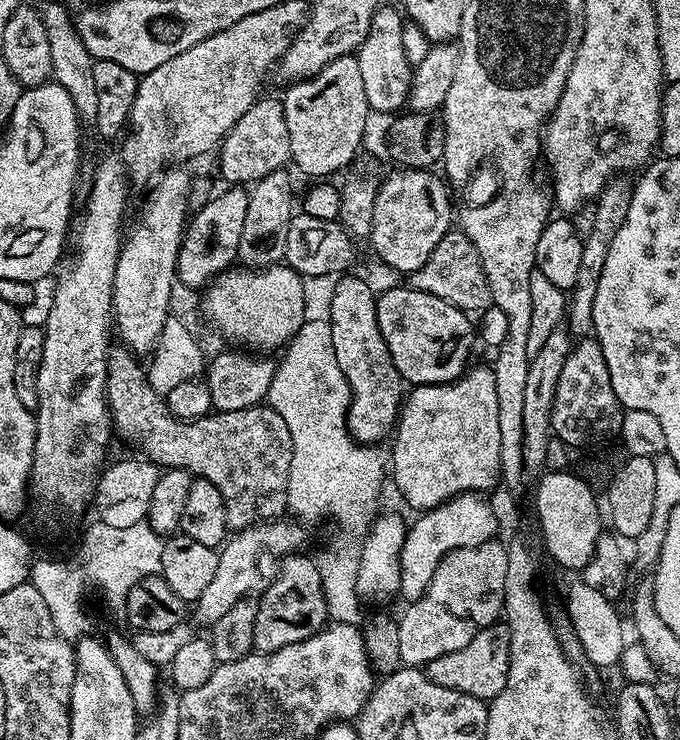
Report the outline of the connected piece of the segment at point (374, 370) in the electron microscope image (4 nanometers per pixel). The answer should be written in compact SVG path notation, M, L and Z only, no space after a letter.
M344 274L335 281L332 288L332 297L328 300L328 313L326 319L330 324L330 335L334 337L334 358L338 358L338 366L342 374L346 374L346 382L352 391L352 401L348 407L348 435L357 444L365 446L376 446L381 442L384 435L395 429L396 421L402 407L402 379L394 366L390 350L387 349L385 338L378 328L378 317L376 311L377 293L360 276Z

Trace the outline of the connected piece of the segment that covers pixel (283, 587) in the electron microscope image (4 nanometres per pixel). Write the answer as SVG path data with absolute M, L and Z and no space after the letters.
M293 554L284 557L278 565L278 571L268 583L267 588L259 593L256 609L258 616L254 618L254 636L252 638L253 649L257 652L277 652L284 646L294 646L294 642L302 642L310 638L314 633L325 627L329 619L328 603L322 590L322 578L315 559L312 560L305 554Z

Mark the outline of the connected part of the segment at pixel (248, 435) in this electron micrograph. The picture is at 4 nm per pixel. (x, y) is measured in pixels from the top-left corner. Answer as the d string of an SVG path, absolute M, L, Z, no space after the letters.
M125 346L109 347L108 377L108 410L112 414L115 431L124 440L133 440L141 448L143 455L161 469L181 468L192 473L193 477L214 482L222 502L226 506L226 522L233 533L255 524L266 524L270 520L279 520L289 511L288 479L290 478L290 458L292 457L292 439L290 429L278 410L267 403L255 404L246 410L229 412L213 411L191 422L181 422L172 415L168 401L163 395L155 392L148 381L145 365Z

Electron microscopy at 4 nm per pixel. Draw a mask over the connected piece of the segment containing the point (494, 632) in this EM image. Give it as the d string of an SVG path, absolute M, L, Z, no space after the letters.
M500 622L474 634L474 638L470 638L470 642L462 650L454 650L454 654L444 654L442 658L434 658L434 662L426 665L430 682L446 686L446 690L458 690L462 694L470 694L485 702L491 702L495 696L502 694L509 670L508 630Z

